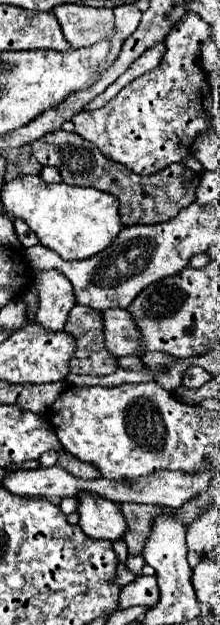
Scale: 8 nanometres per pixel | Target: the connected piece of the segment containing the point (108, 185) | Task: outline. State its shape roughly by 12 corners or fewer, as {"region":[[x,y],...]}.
{"region":[[62,129],[30,147],[64,183],[114,195],[124,227],[176,217],[200,175],[138,175]]}

